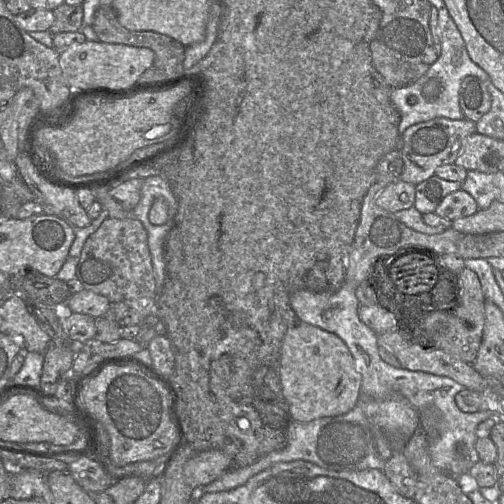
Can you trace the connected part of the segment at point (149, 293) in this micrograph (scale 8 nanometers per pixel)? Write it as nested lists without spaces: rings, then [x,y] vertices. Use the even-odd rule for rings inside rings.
[[[132,217],[106,219],[85,242],[76,268],[80,286],[103,295],[113,302],[123,302],[136,310],[142,320],[155,314],[156,282],[147,232],[142,223]]]

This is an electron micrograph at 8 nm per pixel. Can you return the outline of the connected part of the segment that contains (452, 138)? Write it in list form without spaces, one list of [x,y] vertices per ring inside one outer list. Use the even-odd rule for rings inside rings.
[[[439,117],[408,127],[402,135],[403,149],[400,153],[404,169],[397,180],[417,185],[430,178],[439,166],[455,162],[462,151],[464,140],[475,132],[476,123],[466,118],[452,120]]]

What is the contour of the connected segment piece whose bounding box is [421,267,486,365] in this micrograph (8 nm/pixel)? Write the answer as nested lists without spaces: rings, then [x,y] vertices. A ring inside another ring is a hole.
[[[464,267],[458,274],[461,296],[458,305],[450,310],[435,311],[421,319],[421,329],[427,340],[427,346],[440,349],[464,361],[475,362],[482,341],[485,326],[485,297],[476,273]]]

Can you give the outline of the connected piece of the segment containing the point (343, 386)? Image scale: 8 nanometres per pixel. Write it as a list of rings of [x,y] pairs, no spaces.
[[[298,321],[286,333],[281,347],[280,382],[289,404],[292,421],[309,422],[323,417],[337,417],[351,411],[361,394],[362,377],[346,344],[334,333]]]

